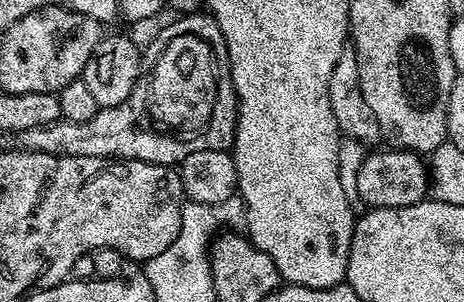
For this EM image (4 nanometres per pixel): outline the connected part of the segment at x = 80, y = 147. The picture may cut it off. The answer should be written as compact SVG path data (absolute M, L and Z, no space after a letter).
M220 77L217 83L217 96L212 116L200 130L176 130L174 126L143 124L145 112L141 108L129 108L121 102L117 107L100 108L95 117L87 122L71 123L56 120L47 126L35 126L35 130L16 133L20 147L27 152L42 152L52 156L95 156L109 159L145 161L153 165L176 167L193 152L199 150L230 151L237 129L237 91L231 86L228 77Z

